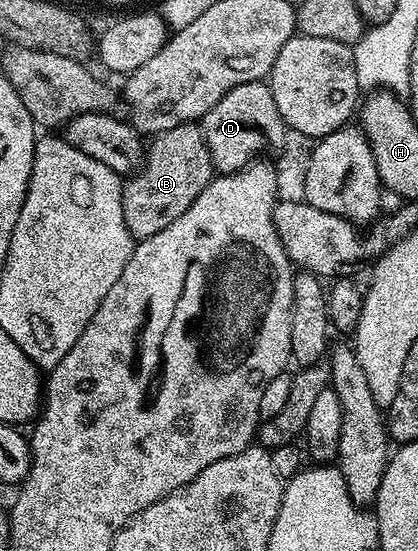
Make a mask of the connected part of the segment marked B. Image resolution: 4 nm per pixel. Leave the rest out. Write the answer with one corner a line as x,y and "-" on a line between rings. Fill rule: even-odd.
197,122
179,124
167,132
156,135
148,143
144,166
132,175
121,188
123,220
134,239
140,240
147,236
155,236
155,232
163,232
163,228
167,228
167,224
171,224
171,220
183,216
183,212
187,212
187,208
191,208
191,204
195,204
199,192
203,192
203,188
207,188
207,184
213,177
215,177
215,171
209,150
205,147
205,133
201,131

